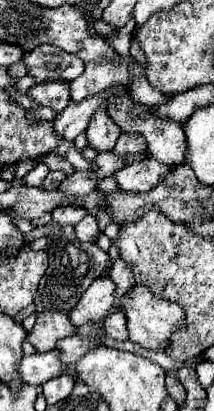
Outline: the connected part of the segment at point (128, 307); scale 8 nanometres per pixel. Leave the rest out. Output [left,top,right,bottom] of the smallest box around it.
[121,285,185,351]

